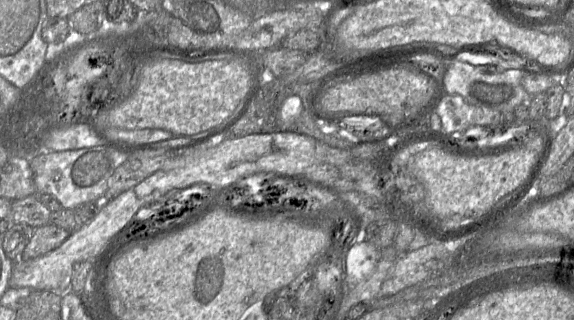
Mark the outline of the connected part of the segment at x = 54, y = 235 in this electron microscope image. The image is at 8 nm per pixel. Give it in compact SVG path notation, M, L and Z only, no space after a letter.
M51 223L35 228L31 239L22 252L21 261L40 257L56 249L69 235L68 231Z

